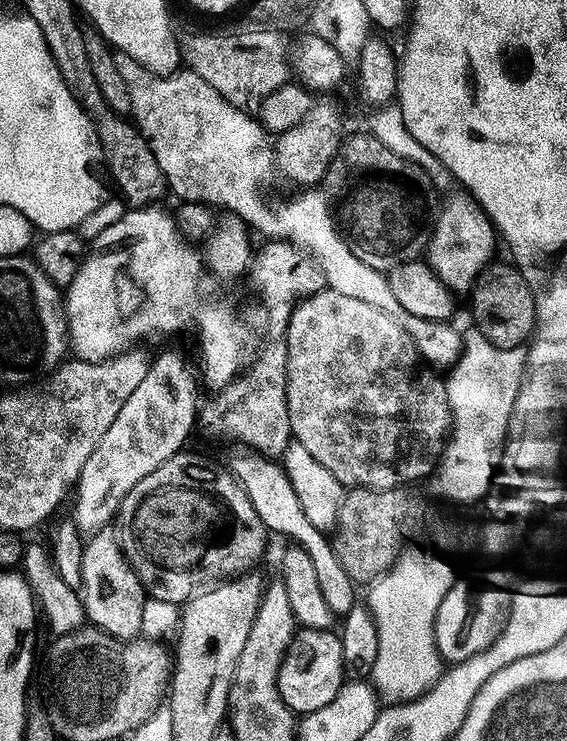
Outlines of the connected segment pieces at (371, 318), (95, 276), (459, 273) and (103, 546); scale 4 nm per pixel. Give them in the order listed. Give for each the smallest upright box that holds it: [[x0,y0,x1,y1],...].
[[286,287,452,492],[64,206,206,362],[426,194,498,294],[78,531,146,642]]

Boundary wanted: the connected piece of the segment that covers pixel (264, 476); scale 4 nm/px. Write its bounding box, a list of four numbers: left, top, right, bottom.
[230,454,358,618]

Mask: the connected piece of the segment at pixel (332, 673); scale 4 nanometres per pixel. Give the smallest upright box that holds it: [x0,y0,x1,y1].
[276,627,346,714]

